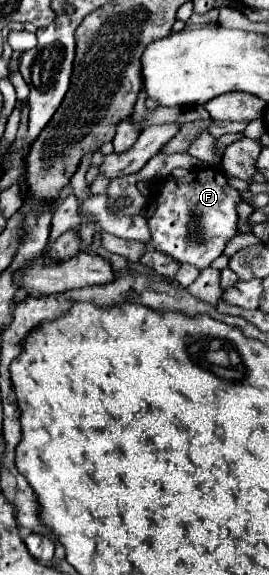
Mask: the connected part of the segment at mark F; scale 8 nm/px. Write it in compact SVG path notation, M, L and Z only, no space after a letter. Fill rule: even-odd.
M199 166L189 170L187 176L165 176L157 184L155 212L147 220L151 242L149 246L169 254L181 264L207 268L217 256L223 254L227 242L237 234L237 202L241 194L227 184L227 176L213 166Z

